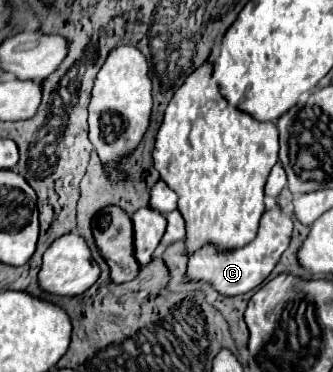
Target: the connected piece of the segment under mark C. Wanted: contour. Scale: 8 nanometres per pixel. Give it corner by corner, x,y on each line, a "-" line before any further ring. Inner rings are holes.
275,204
271,210
265,210
257,238
253,242
249,242
243,248
233,248
233,250
221,250
213,244
205,244
203,248
199,248
197,252
189,256
187,276
191,280
207,280
215,286
215,290
227,296
237,296
237,294
245,294
253,290
271,274
281,254
287,250
291,242
291,234
293,234
293,222
295,222
293,216
287,216
283,206

